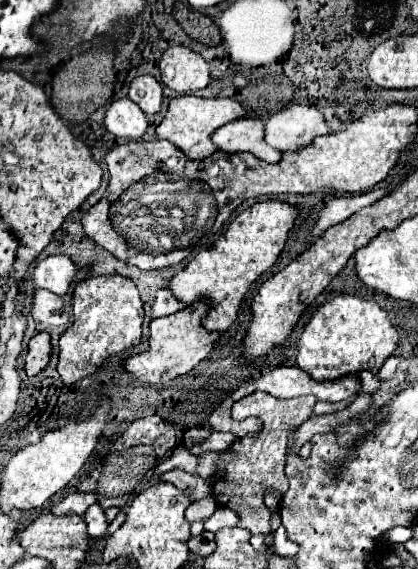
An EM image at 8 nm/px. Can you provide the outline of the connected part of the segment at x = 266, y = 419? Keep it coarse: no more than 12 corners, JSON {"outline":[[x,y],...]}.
{"outline":[[253,392],[232,407],[257,416],[219,456],[213,496],[239,526],[269,534],[263,492],[287,490],[289,428],[317,398]]}

